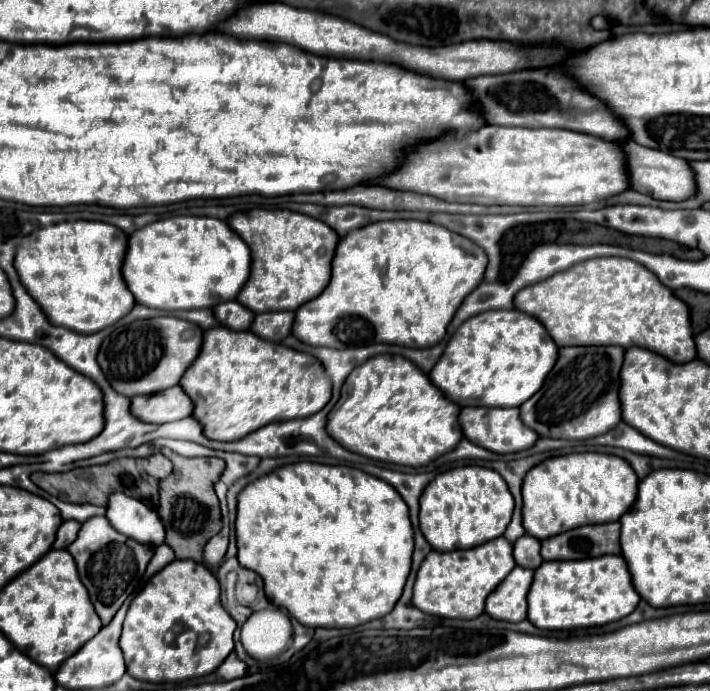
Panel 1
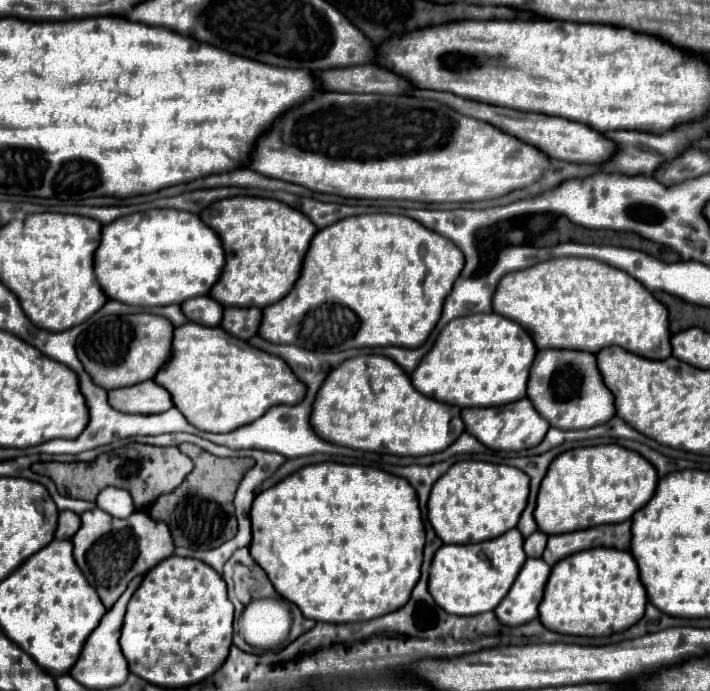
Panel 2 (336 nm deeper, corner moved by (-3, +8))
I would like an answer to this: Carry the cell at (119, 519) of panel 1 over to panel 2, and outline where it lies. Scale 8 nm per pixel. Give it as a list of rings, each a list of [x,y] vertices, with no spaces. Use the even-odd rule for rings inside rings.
[[[115,486],[103,488],[99,492],[95,504],[101,510],[113,514],[115,518],[127,518],[129,514],[135,512],[135,504],[133,504],[133,498],[129,496],[129,492],[123,488],[115,488]]]

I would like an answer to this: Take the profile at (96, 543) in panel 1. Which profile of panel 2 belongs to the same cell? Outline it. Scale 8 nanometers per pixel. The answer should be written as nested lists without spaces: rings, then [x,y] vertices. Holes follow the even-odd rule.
[[[99,508],[81,514],[81,528],[71,542],[79,570],[97,590],[105,608],[111,608],[117,602],[135,576],[149,572],[161,560],[173,556],[175,550],[169,526],[165,522],[153,520],[145,512],[133,512],[129,518],[115,518]]]

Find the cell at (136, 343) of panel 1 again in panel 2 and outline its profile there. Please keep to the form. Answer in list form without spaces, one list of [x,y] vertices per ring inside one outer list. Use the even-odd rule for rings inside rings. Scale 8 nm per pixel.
[[[125,314],[125,316],[105,316],[91,324],[77,338],[77,356],[91,376],[91,380],[105,388],[133,386],[151,380],[153,374],[165,364],[171,352],[173,324],[155,314]]]

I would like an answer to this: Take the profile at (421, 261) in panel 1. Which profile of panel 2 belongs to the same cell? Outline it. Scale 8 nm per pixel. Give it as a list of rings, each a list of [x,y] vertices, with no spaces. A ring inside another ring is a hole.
[[[363,214],[363,216],[349,216],[343,218],[327,228],[321,228],[311,244],[309,244],[309,252],[303,258],[303,268],[301,268],[301,278],[297,278],[297,282],[293,284],[291,292],[281,298],[277,304],[265,306],[263,308],[263,318],[261,318],[261,326],[259,326],[259,336],[271,344],[295,344],[301,346],[305,350],[313,350],[313,352],[337,352],[337,350],[349,350],[349,348],[375,348],[375,346],[403,346],[403,348],[419,348],[431,334],[431,330],[435,328],[435,324],[439,322],[441,316],[441,308],[445,298],[449,296],[457,276],[461,274],[465,264],[465,258],[461,254],[461,250],[447,238],[443,238],[441,234],[433,234],[433,230],[425,230],[425,226],[421,226],[417,220],[411,220],[407,216],[397,216],[397,214]]]

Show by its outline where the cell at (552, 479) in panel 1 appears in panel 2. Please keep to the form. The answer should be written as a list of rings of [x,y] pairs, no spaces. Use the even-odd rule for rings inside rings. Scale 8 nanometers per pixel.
[[[617,444],[567,450],[551,462],[541,482],[535,510],[538,529],[551,536],[599,524],[619,524],[649,502],[657,480],[657,470],[649,460]]]

